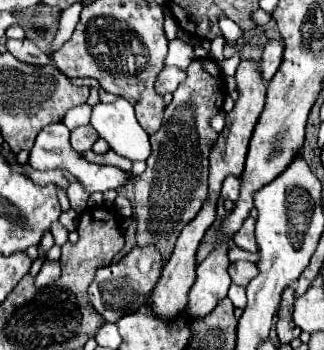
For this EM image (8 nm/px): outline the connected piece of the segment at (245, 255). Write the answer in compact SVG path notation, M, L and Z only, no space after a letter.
M231 246L229 248L229 262L235 262L235 260L251 260L251 262L257 262L257 254L251 254L251 252L245 252L237 246Z

